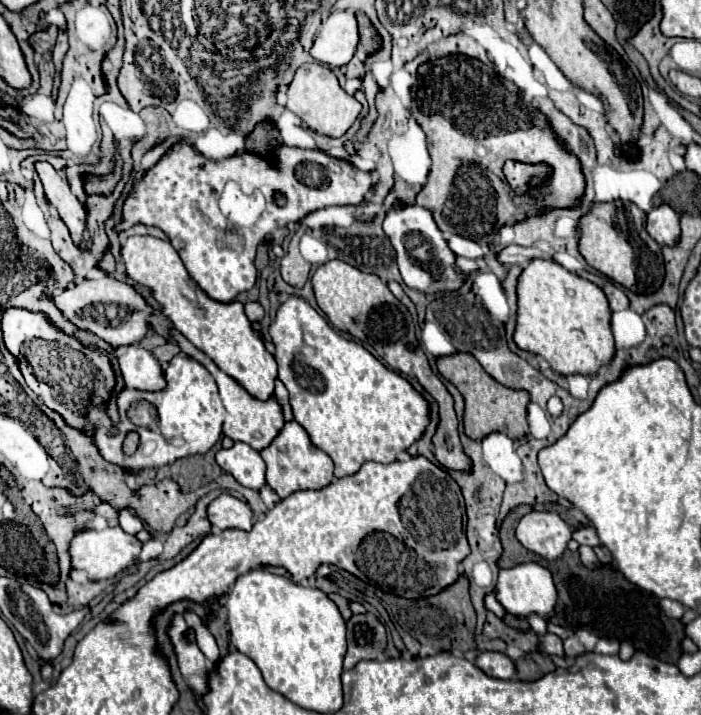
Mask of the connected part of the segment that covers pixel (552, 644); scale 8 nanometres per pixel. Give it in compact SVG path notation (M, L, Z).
M544 634L544 636L538 636L538 638L540 638L540 648L542 648L546 654L564 656L562 640L560 640L556 634Z

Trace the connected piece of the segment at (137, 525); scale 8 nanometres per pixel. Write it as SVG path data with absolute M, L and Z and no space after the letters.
M122 508L122 510L120 510L120 528L122 528L124 532L128 532L128 534L136 534L136 532L142 530L142 522L140 522L130 510Z

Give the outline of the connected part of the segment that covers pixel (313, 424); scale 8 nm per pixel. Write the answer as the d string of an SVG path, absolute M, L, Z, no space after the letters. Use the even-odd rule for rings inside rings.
M290 296L280 304L276 318L270 324L270 338L276 346L274 358L278 364L278 378L290 392L294 420L304 426L310 440L334 460L336 478L358 472L358 468L368 460L382 464L394 462L396 454L404 452L424 432L428 424L428 404L410 382L388 370L358 342L346 340L338 334L304 298Z

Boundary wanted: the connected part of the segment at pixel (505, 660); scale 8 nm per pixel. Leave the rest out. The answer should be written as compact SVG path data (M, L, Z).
M480 652L476 658L476 666L494 678L510 680L514 676L514 662L502 652Z

